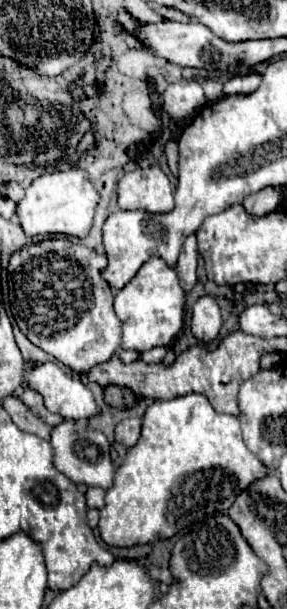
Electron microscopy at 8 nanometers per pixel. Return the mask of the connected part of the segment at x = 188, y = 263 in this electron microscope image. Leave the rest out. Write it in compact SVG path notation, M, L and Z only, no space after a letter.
M189 234L183 244L183 250L179 254L179 260L177 260L177 272L179 272L181 284L185 290L191 290L193 284L197 282L197 276L195 276L197 254L199 254L197 252L197 238L195 238L195 234Z

